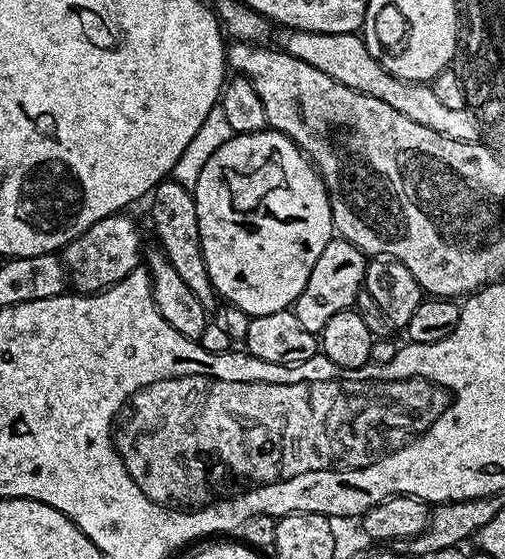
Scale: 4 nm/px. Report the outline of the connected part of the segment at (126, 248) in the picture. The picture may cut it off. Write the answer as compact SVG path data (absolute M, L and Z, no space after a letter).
M115 214L88 226L88 230L84 234L80 234L75 240L68 242L62 249L60 259L66 265L68 280L75 293L103 292L104 289L111 288L113 284L118 284L124 278L128 278L128 274L132 274L132 270L139 268L141 260L138 259L142 256L142 236L138 233L137 222L126 215L130 214Z

